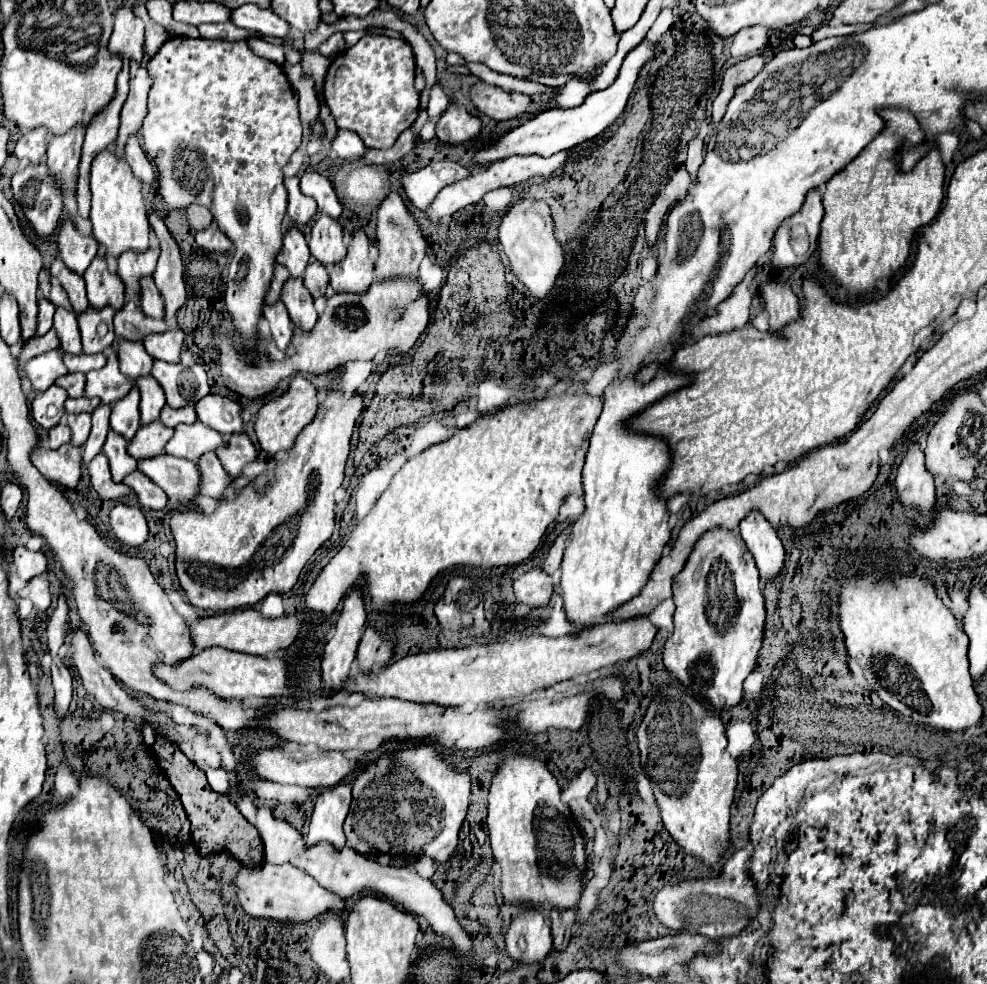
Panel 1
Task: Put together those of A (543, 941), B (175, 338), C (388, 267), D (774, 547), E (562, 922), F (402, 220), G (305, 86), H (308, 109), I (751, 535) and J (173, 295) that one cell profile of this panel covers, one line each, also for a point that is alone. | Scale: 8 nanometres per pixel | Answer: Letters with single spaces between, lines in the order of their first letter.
A
B
C F
D I
E
G H
J

